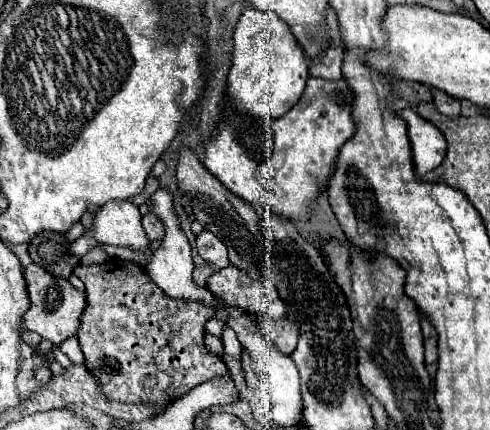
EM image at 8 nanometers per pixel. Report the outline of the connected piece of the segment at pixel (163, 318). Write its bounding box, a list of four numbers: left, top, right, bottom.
[74,260,228,412]

